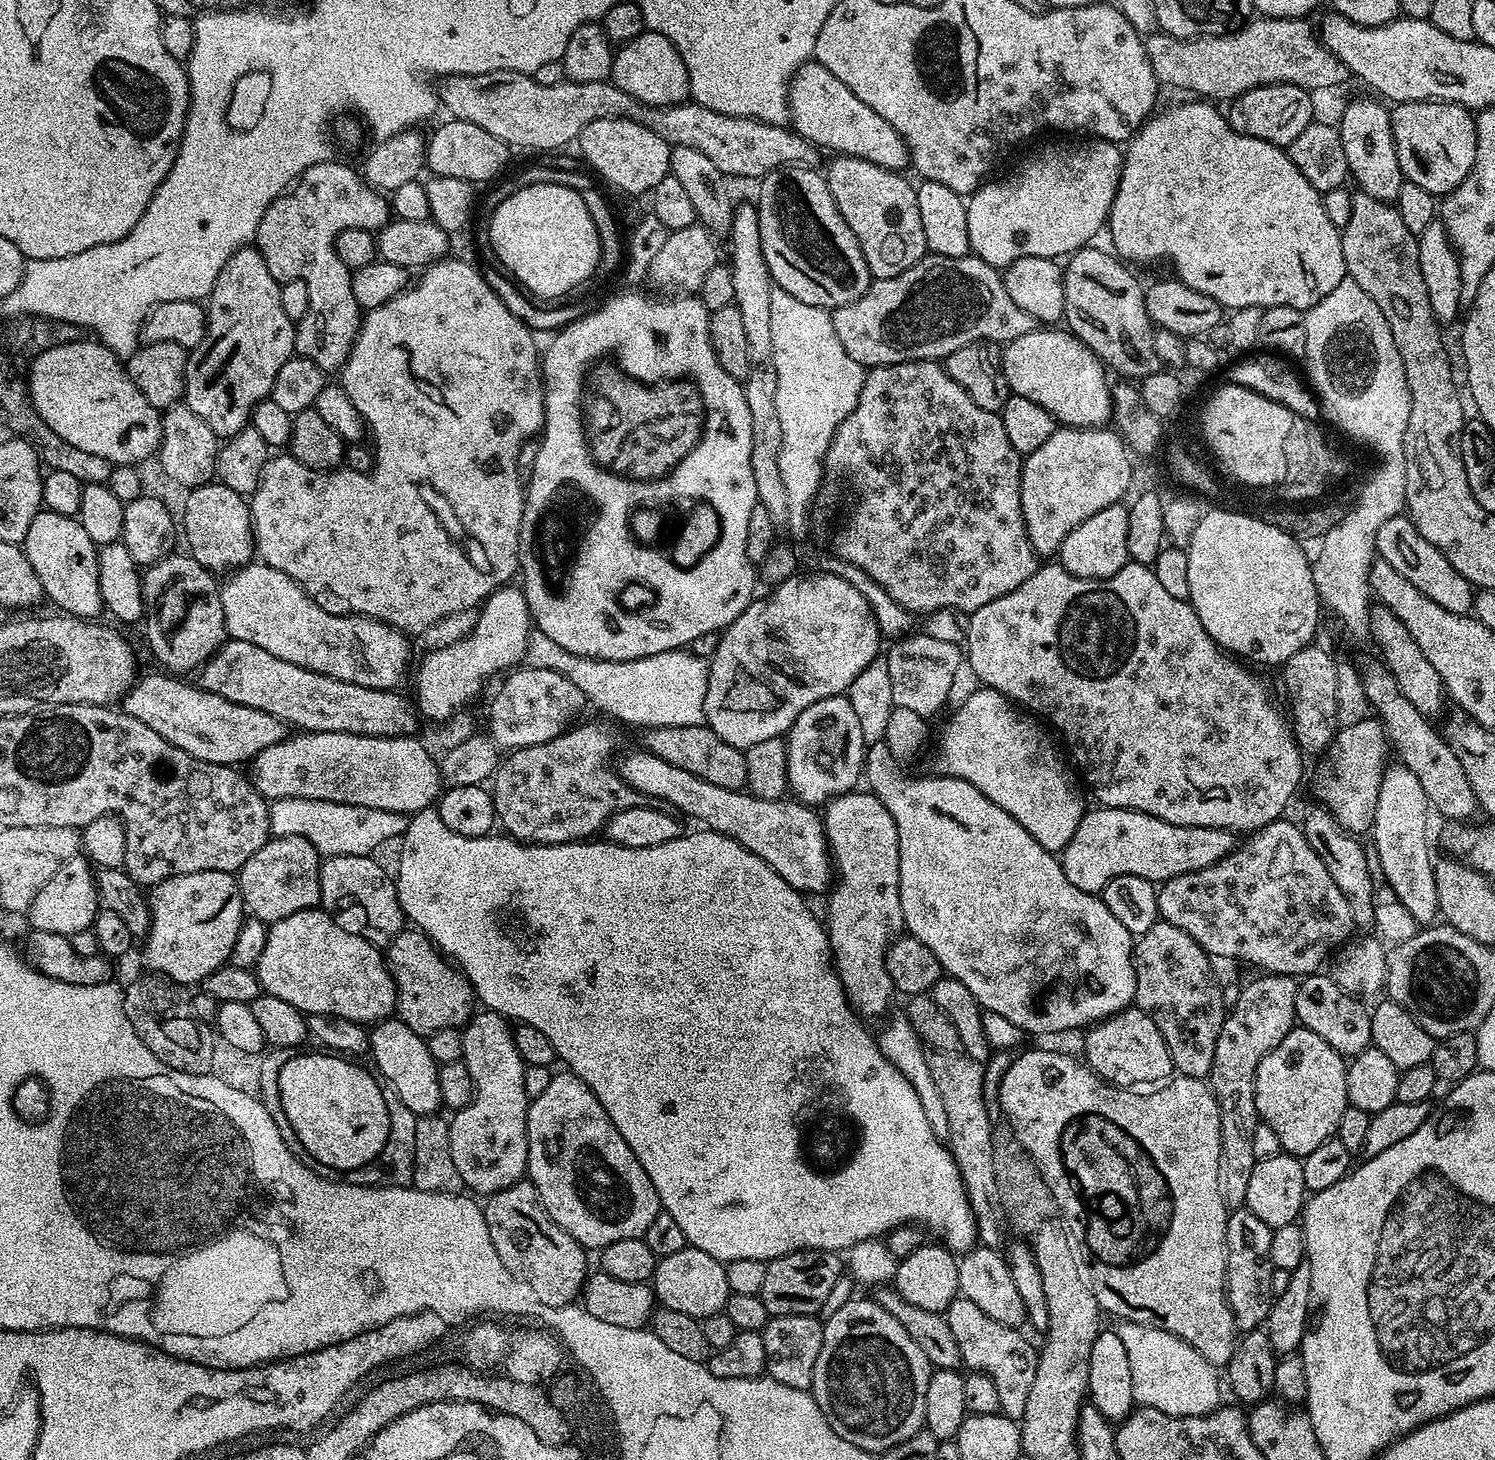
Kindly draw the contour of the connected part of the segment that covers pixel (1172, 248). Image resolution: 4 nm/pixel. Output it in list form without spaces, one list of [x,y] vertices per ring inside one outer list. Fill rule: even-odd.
[[[1204,98],[1188,99],[1192,100],[1186,101],[1185,104],[1172,104],[1169,108],[1161,107],[1155,114],[1149,116],[1144,125],[1132,134],[1132,139],[1127,141],[1123,149],[1124,165],[1120,171],[1114,202],[1108,211],[1106,225],[1106,232],[1112,235],[1111,247],[1115,255],[1133,265],[1152,264],[1155,260],[1168,259],[1176,271],[1173,272],[1175,279],[1181,280],[1183,284],[1202,294],[1210,294],[1210,298],[1214,298],[1225,310],[1246,306],[1258,306],[1263,309],[1274,306],[1290,306],[1301,310],[1312,308],[1346,278],[1344,251],[1340,241],[1341,229],[1336,228],[1334,222],[1330,222],[1330,218],[1326,218],[1321,193],[1317,192],[1314,186],[1310,186],[1306,178],[1302,178],[1302,170],[1294,166],[1294,162],[1281,145],[1238,134],[1229,126],[1227,115],[1221,109],[1220,112],[1216,109],[1219,107],[1215,103]]]

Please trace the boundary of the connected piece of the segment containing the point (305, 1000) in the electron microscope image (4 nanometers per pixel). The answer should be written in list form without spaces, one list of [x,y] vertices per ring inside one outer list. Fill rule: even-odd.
[[[320,906],[298,910],[298,914],[290,914],[288,918],[271,925],[266,950],[262,950],[262,958],[258,958],[254,971],[261,989],[267,995],[290,1002],[290,1006],[308,1016],[334,1014],[338,1018],[350,1018],[371,1026],[389,1019],[396,1012],[396,983],[388,970],[385,953],[372,941],[342,930],[342,926],[335,924]]]

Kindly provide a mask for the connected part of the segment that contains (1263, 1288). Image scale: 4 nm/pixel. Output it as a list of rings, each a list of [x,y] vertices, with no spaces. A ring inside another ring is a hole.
[[[1247,1206],[1229,1211],[1228,1228],[1224,1232],[1226,1242],[1226,1286],[1228,1304],[1236,1316],[1236,1326],[1241,1333],[1251,1332],[1267,1321],[1272,1309],[1273,1294],[1270,1286],[1272,1263],[1270,1262],[1270,1238],[1273,1229],[1251,1212]]]

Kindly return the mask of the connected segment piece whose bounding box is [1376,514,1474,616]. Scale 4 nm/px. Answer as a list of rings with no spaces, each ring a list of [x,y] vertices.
[[[1407,515],[1390,518],[1390,522],[1382,526],[1376,539],[1376,551],[1379,559],[1390,562],[1390,566],[1394,566],[1394,570],[1398,570],[1402,578],[1414,582],[1414,586],[1418,586],[1418,590],[1422,590],[1422,594],[1426,594],[1430,602],[1438,602],[1442,610],[1450,610],[1450,614],[1463,616],[1471,613],[1473,585],[1469,584],[1466,578],[1462,578],[1462,574],[1458,574],[1458,570],[1454,570],[1450,562],[1446,562],[1446,554],[1442,554],[1438,546],[1430,546],[1430,542],[1426,542],[1426,538],[1418,534]]]

